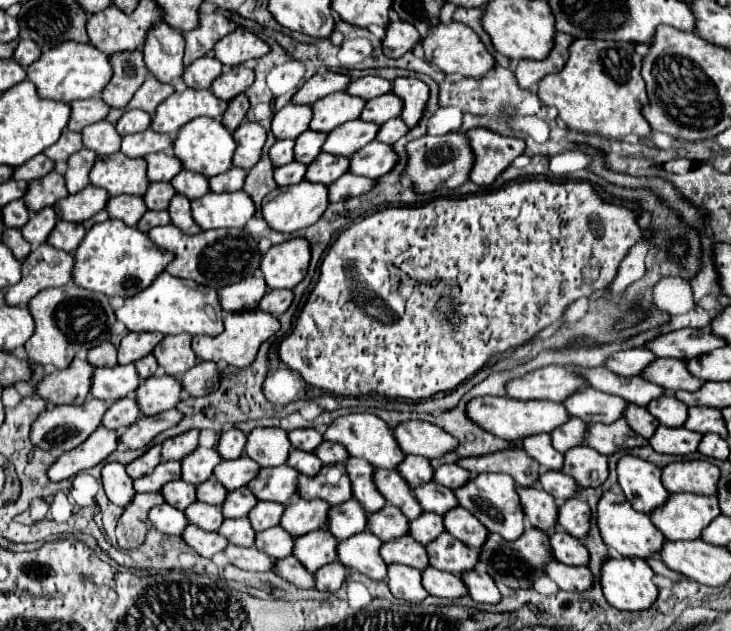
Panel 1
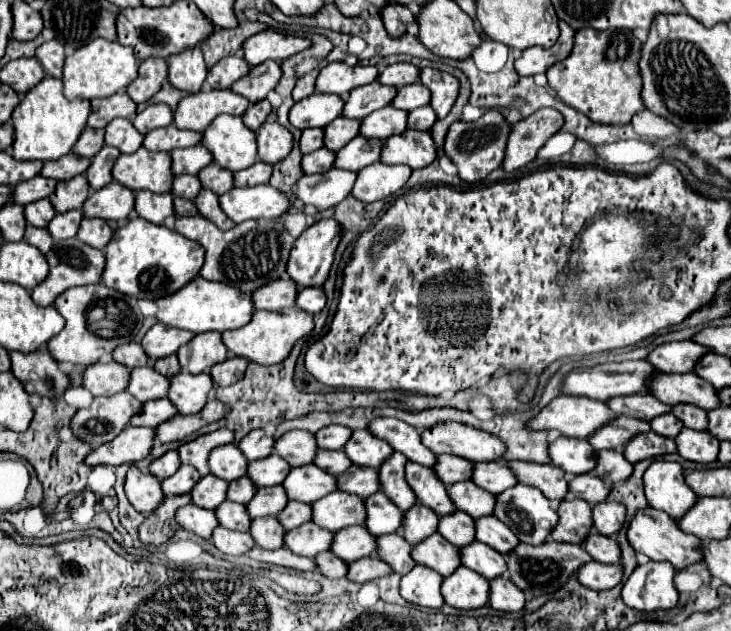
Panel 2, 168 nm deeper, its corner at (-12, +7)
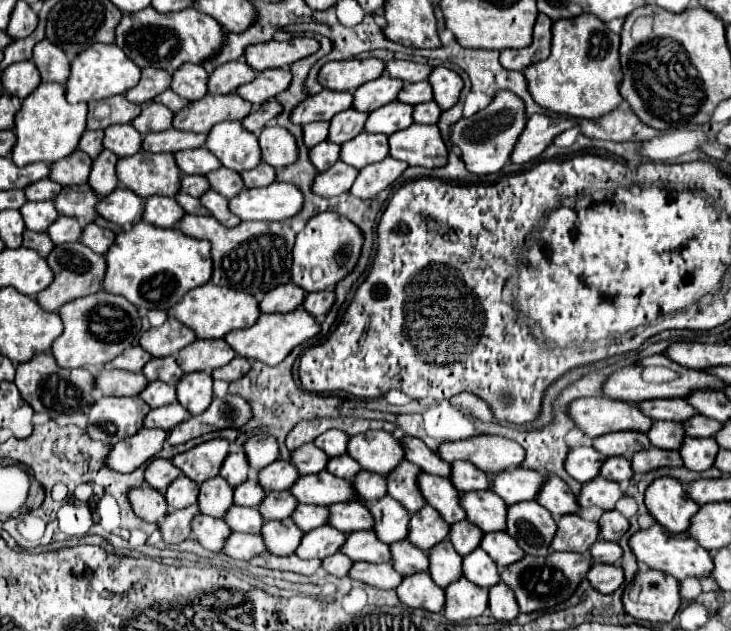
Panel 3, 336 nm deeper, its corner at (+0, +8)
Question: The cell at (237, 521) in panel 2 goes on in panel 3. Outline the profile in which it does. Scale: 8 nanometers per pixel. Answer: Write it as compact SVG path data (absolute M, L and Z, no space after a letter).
M244 506L228 508L222 520L230 526L232 532L250 532L250 534L260 534L260 526L264 524L256 508L244 508Z

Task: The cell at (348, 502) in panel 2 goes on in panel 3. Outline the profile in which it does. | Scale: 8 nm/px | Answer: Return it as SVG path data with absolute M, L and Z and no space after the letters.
M360 500L332 504L328 506L328 512L328 526L336 530L344 530L346 534L356 530L372 530L372 516Z

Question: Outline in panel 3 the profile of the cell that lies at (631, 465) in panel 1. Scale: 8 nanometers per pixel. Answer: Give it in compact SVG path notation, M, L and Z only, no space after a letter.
M660 476L650 482L644 504L656 522L672 532L686 532L692 514L698 510L698 504L688 498L684 486L670 476Z

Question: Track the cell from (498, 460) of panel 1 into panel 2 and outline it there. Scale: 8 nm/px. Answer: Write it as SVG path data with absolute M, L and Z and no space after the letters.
M508 461L508 465L512 467L512 471L520 483L540 489L544 493L544 497L548 497L550 501L560 503L562 499L566 499L568 483L566 483L564 471L560 471L560 467L550 465L550 463L540 465L540 463L524 463L524 461Z

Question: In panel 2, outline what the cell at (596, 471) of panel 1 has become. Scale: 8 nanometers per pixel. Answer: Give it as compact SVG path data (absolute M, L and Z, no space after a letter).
M608 449L608 451L600 451L598 459L596 459L596 469L592 471L594 475L598 475L600 479L604 479L606 483L618 483L618 481L626 481L634 467L632 463L628 463L624 459L622 451L616 449Z

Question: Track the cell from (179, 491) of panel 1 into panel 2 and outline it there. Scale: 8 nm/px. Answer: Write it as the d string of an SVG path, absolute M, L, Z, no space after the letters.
M206 475L196 483L196 487L192 491L192 501L198 507L214 511L216 507L220 507L220 503L226 501L226 491L228 491L228 483L224 479Z

